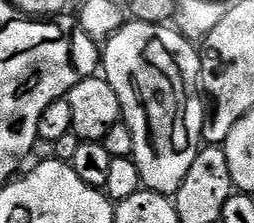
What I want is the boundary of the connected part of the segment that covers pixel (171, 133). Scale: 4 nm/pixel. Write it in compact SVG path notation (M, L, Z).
M129 21L121 28L116 35L107 40L101 51L101 71L105 78L109 81L109 85L113 85L113 93L117 93L119 98L119 109L121 112L122 122L129 125L129 129L133 133L133 149L134 161L137 169L141 173L141 181L143 187L148 191L156 191L168 197L174 197L177 189L181 189L181 181L185 181L185 173L189 173L189 165L193 165L193 161L197 157L199 148L203 143L203 121L205 118L205 99L201 94L201 80L199 77L199 56L196 44L188 39L182 31L171 25L161 23L144 23L138 21Z

